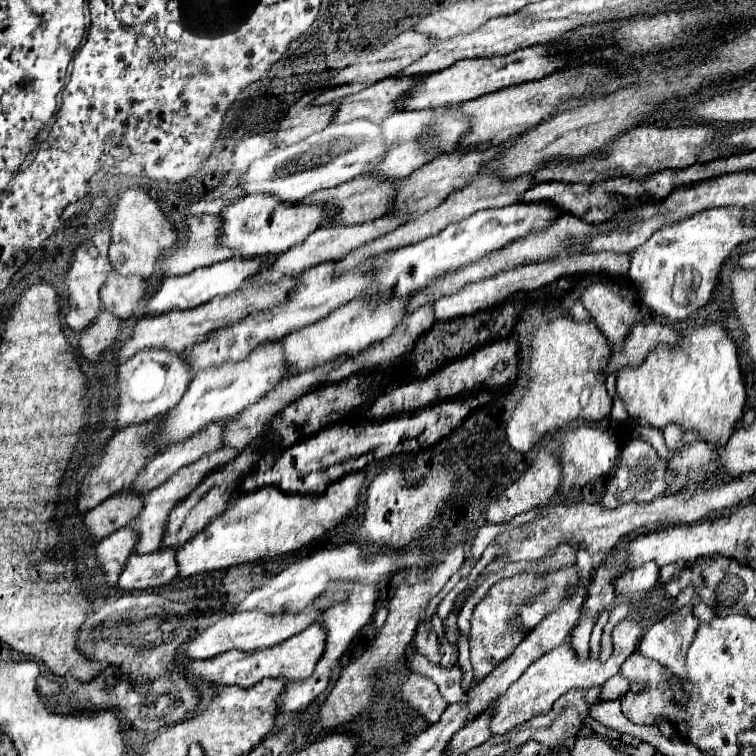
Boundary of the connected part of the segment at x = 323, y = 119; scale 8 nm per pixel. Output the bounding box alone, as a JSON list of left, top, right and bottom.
[273,92,337,146]

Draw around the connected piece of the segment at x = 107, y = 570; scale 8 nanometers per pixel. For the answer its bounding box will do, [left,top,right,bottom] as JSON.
[99,526,137,586]

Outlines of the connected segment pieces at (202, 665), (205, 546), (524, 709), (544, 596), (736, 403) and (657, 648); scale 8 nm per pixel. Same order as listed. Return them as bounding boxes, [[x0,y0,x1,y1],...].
[[189,622,327,688],[177,472,365,576],[491,618,645,736],[467,566,579,682],[617,324,747,448],[637,606,699,678]]

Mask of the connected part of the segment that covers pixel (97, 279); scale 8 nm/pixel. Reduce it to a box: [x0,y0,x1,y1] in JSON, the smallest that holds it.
[65,230,113,332]

